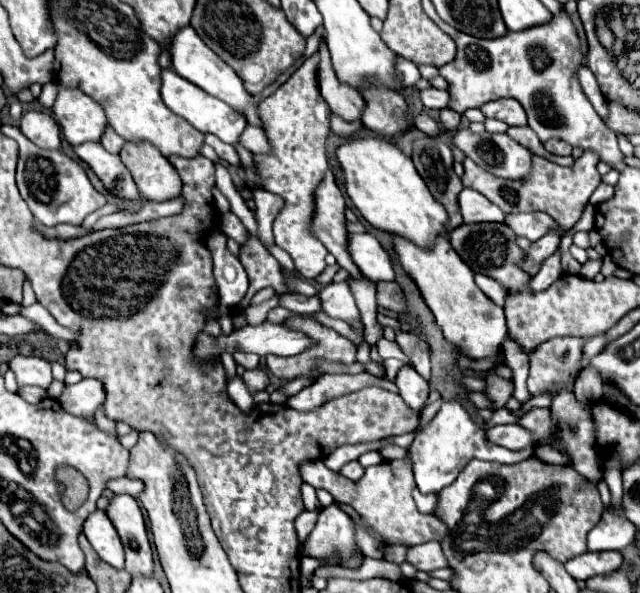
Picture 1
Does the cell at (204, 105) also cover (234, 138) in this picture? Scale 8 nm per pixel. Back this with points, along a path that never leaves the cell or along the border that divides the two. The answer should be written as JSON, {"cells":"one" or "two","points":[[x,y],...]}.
{"cells":"one","points":[[222,121]]}

